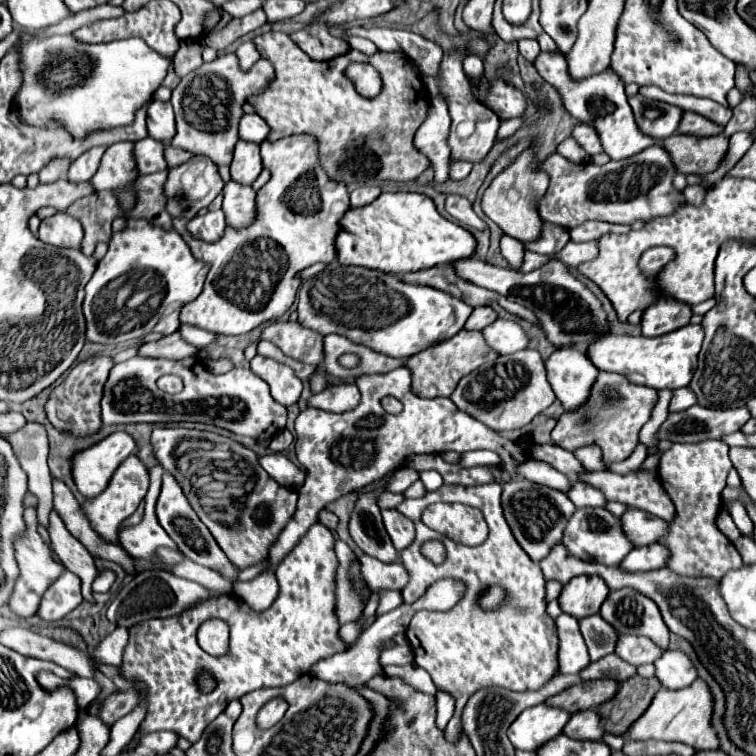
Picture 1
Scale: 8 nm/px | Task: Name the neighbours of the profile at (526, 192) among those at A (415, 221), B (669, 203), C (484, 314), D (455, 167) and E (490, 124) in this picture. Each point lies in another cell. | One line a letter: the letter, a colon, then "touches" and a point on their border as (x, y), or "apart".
A: apart
B: touches (543, 193)
C: apart
D: apart
E: apart

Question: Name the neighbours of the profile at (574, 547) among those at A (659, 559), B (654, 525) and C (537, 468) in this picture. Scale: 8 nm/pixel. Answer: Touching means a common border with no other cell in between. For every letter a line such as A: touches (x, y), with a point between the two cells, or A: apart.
A: touches (626, 555)
B: touches (625, 532)
C: apart

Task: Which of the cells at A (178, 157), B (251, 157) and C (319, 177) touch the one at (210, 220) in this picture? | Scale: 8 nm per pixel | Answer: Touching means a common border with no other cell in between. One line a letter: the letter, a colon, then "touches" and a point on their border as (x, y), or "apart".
A: apart
B: apart
C: touches (203, 239)

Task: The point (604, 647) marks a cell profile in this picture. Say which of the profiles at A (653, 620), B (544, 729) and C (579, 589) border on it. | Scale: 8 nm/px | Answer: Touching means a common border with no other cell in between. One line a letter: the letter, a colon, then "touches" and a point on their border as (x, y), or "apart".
A: touches (608, 623)
B: apart
C: touches (588, 615)

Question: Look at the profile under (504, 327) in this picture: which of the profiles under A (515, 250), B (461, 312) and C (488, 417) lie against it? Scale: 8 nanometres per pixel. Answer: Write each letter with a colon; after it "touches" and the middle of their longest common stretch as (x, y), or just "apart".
A: apart
B: apart
C: touches (511, 353)

